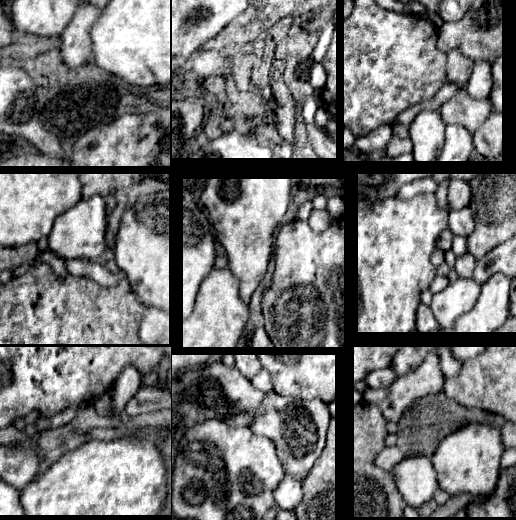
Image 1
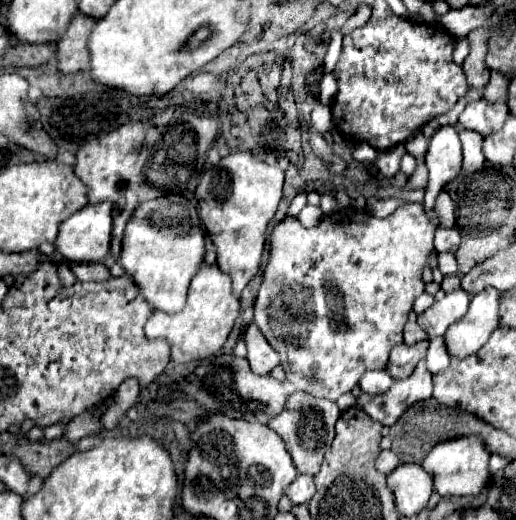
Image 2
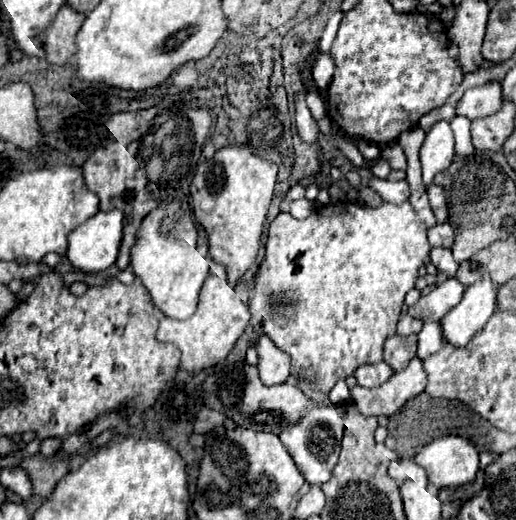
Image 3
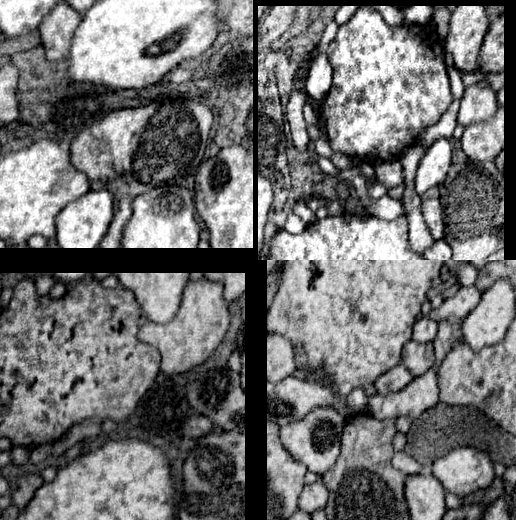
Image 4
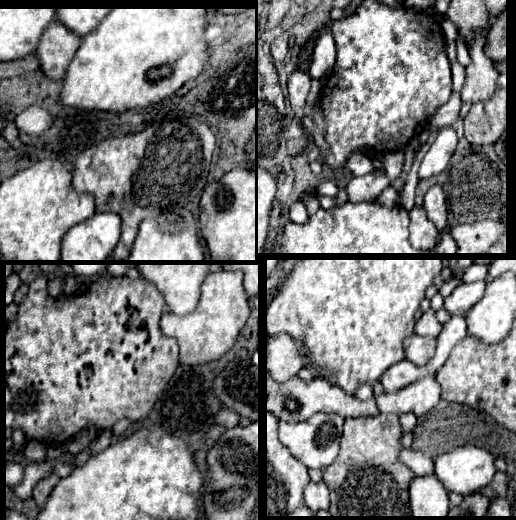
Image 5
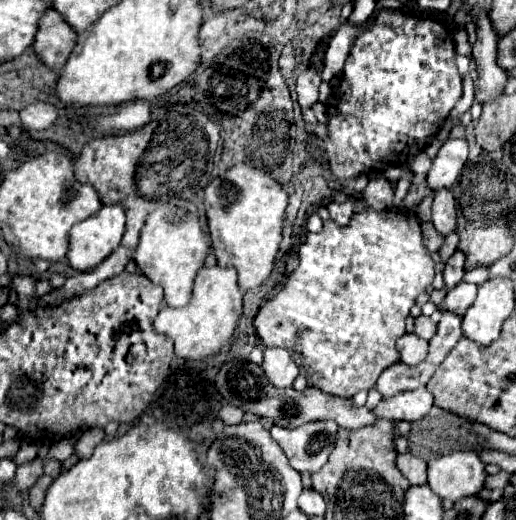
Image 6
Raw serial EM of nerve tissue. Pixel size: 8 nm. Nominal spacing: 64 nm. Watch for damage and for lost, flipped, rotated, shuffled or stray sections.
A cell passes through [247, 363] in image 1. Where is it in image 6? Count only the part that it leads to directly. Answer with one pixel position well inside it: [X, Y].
[279, 368]

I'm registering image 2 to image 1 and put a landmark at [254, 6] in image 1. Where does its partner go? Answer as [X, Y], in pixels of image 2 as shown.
[263, 21]

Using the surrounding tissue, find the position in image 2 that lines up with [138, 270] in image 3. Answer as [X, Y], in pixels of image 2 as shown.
[131, 262]

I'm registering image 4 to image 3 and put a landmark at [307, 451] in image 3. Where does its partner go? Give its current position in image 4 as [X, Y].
[308, 442]

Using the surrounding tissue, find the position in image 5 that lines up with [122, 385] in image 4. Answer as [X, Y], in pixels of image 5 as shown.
[140, 377]

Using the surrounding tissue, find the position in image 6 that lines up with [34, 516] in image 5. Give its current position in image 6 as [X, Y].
[29, 511]

